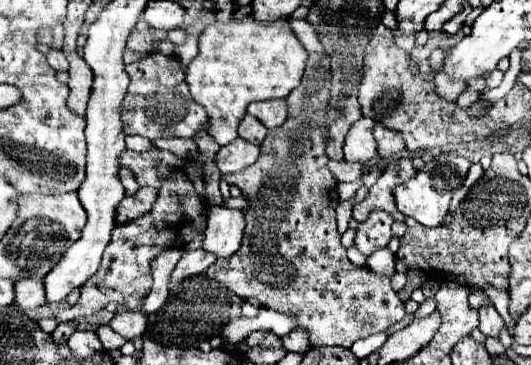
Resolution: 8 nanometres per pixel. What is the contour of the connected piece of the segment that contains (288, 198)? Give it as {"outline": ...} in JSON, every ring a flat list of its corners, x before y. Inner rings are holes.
{"outline":[[288,17,288,23,294,35,298,37,298,41,308,51,306,71,302,83,286,97,288,119,280,127,268,129,268,135,260,145,258,161,240,173,226,175,226,181,236,185,242,191,244,199,248,201,248,207,244,209,246,229,244,229,240,249,228,259,218,259,212,267,208,267,206,275,226,285,238,297,256,297,268,309,294,315,296,317,294,329,306,331,308,343,312,347,322,347,322,345,350,347,354,341,386,331,390,325,402,321,406,311,404,311,404,303,390,287,390,279,378,277,366,267,352,265,346,257,346,249,340,245,340,233,336,231,338,181,326,167,328,127,326,127,324,111,328,107,330,89,332,89,330,59,324,53,324,47,320,45,316,31,306,19]]}

